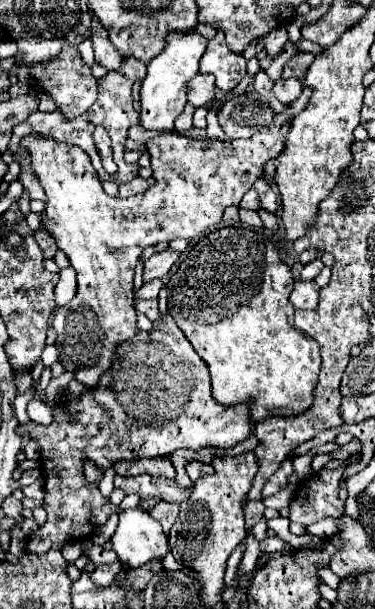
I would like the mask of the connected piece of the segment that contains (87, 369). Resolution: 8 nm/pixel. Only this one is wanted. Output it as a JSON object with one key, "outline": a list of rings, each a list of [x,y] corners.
{"outline":[[[304,92],[294,104],[274,116],[272,128],[248,140],[196,140],[170,132],[152,138],[146,148],[158,182],[144,194],[126,200],[112,198],[102,190],[90,158],[80,148],[40,140],[40,136],[28,136],[22,142],[32,156],[32,168],[48,198],[42,226],[54,236],[58,248],[64,250],[76,270],[78,292],[66,306],[54,312],[52,326],[58,332],[58,360],[68,364],[70,370],[76,370],[78,382],[90,388],[96,386],[98,376],[110,368],[114,348],[138,332],[132,276],[142,250],[162,240],[192,240],[216,228],[224,208],[238,206],[244,192],[262,176],[264,164],[282,152],[284,138],[280,128],[290,124],[292,118],[306,108],[308,98]]]}

